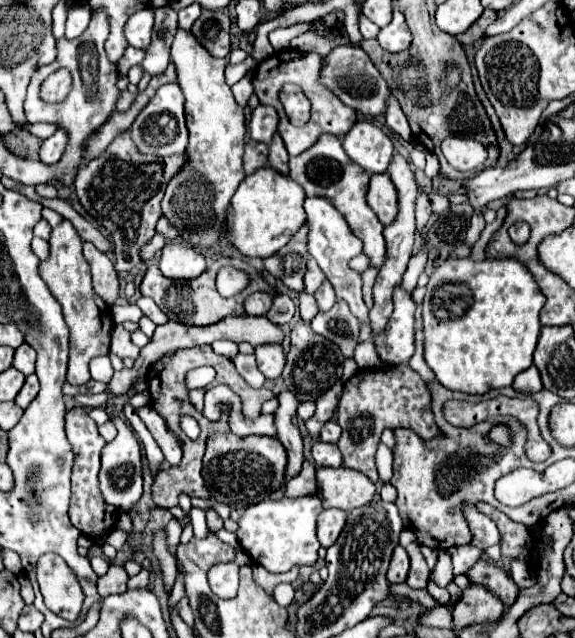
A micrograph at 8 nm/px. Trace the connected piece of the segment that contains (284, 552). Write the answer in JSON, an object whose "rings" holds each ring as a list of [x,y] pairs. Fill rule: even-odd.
{"rings":[[[316,495],[292,501],[264,499],[240,513],[236,531],[238,543],[254,563],[262,565],[270,573],[286,573],[292,567],[314,565],[318,561],[320,549],[320,543],[316,539],[316,519],[322,511],[322,501]]]}

